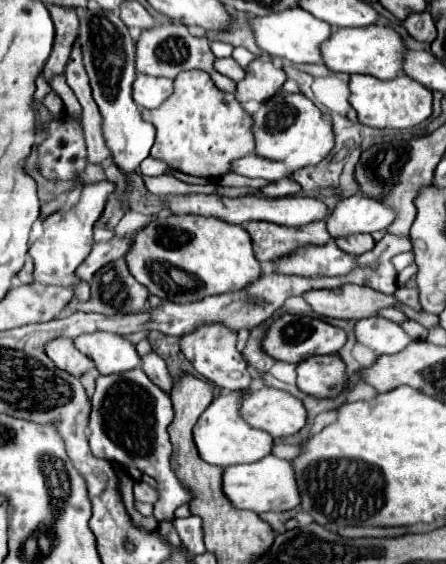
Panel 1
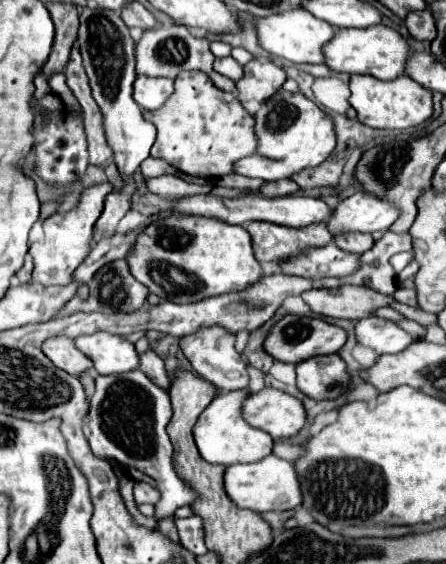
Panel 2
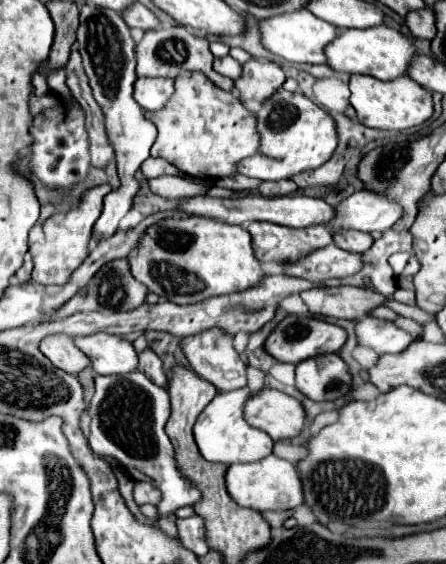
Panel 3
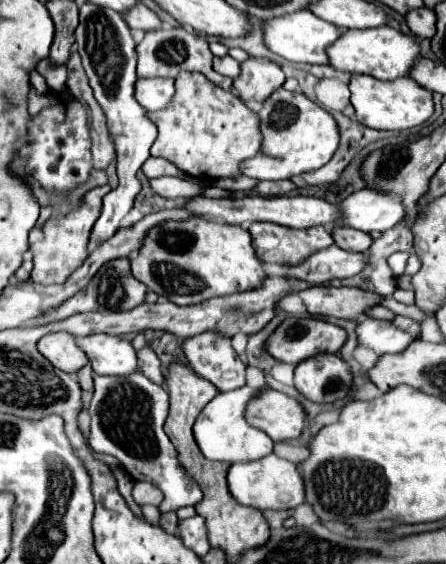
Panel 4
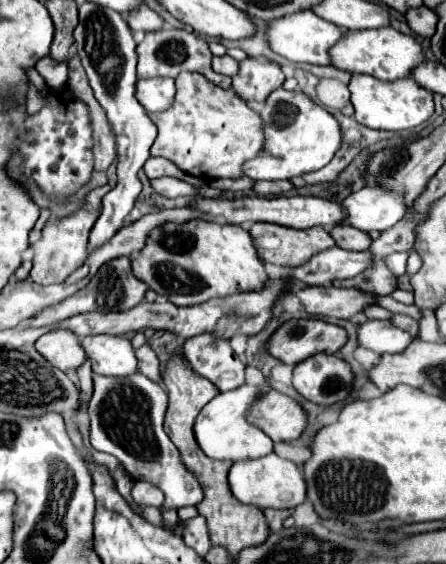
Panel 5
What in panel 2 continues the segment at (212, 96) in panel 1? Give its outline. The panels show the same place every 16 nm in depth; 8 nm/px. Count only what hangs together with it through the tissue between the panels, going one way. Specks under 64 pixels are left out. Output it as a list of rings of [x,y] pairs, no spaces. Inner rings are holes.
[[[180,72],[168,104],[156,112],[146,110],[144,118],[158,128],[150,156],[166,160],[188,176],[222,178],[234,174],[234,164],[256,154],[258,148],[254,116],[232,92],[216,88],[202,72]]]

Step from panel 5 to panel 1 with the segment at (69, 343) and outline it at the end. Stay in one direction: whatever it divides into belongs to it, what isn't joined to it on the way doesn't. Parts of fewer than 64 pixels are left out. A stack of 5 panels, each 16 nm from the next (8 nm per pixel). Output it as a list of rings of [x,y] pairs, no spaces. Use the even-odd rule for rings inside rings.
[[[56,338],[56,340],[50,340],[46,346],[44,346],[44,352],[46,356],[58,366],[62,368],[64,372],[72,374],[72,376],[82,376],[84,372],[92,370],[94,364],[88,356],[84,356],[70,338]]]

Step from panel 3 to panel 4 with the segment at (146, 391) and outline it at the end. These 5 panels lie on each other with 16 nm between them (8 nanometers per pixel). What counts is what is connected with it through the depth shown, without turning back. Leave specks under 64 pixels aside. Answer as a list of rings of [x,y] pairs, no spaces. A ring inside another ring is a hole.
[[[142,372],[132,376],[94,376],[94,396],[88,406],[90,414],[90,446],[96,452],[116,456],[130,476],[144,476],[164,494],[162,512],[182,506],[196,506],[202,500],[198,482],[184,472],[178,450],[164,432],[168,414],[168,394],[162,386],[148,380]]]

